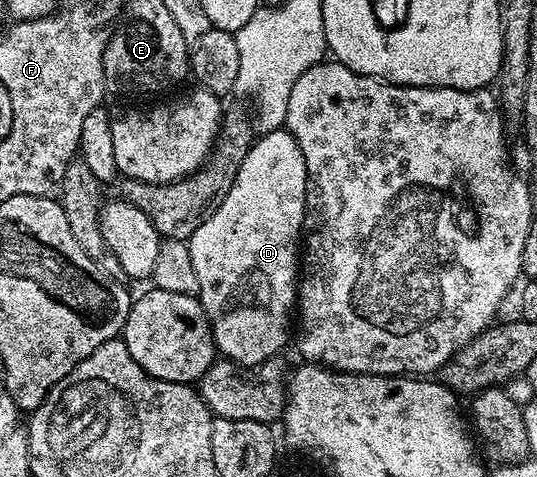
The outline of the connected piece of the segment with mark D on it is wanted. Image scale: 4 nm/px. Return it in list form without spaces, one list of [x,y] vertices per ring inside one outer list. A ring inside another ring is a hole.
[[[287,129],[272,130],[269,134],[260,134],[253,141],[252,146],[246,152],[246,160],[242,160],[242,168],[238,168],[238,176],[234,176],[234,185],[230,192],[226,192],[226,200],[222,200],[218,212],[210,216],[187,239],[190,248],[190,260],[194,260],[194,273],[198,276],[199,300],[208,317],[208,323],[212,325],[212,339],[216,342],[216,349],[227,361],[235,362],[238,366],[249,368],[262,364],[266,360],[277,357],[284,345],[289,345],[288,325],[293,325],[294,311],[298,306],[298,275],[302,265],[302,231],[304,228],[304,209],[306,208],[306,160],[302,160],[302,148],[298,148],[298,140],[289,134]]]

